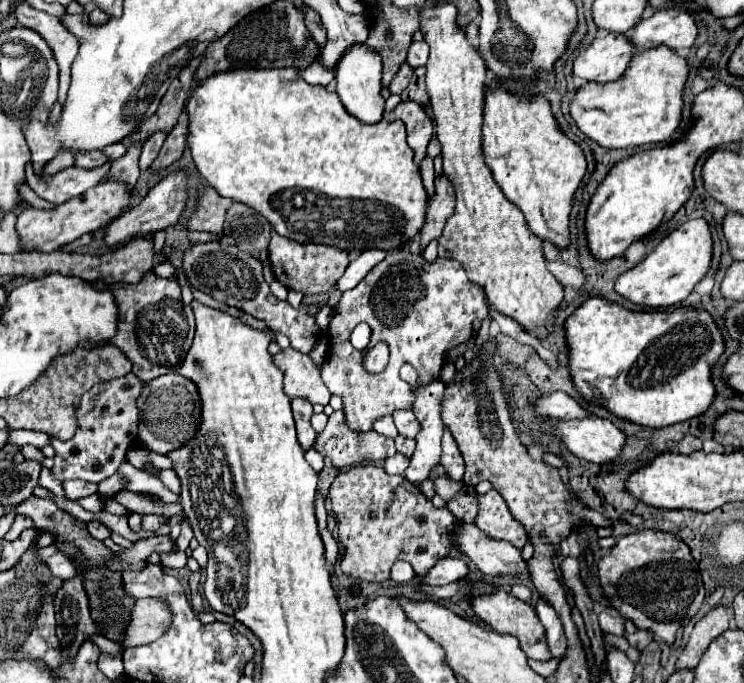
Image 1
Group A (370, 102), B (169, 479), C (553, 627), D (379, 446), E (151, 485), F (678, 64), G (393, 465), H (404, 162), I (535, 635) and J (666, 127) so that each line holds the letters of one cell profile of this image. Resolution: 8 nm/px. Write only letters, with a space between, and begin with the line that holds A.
A
B
C
D
E
F J
G
H
I

